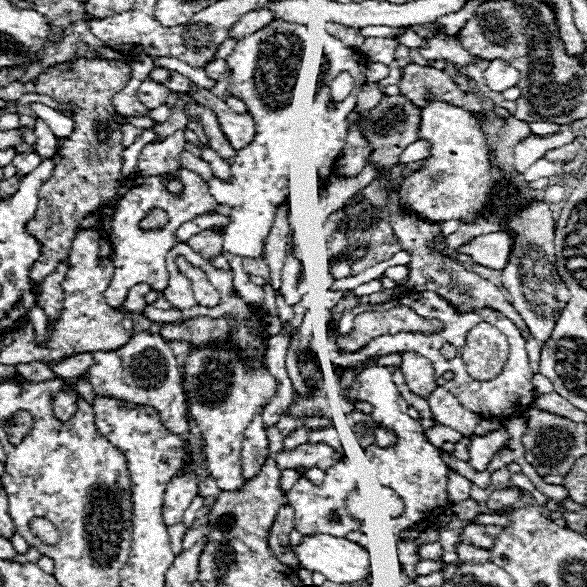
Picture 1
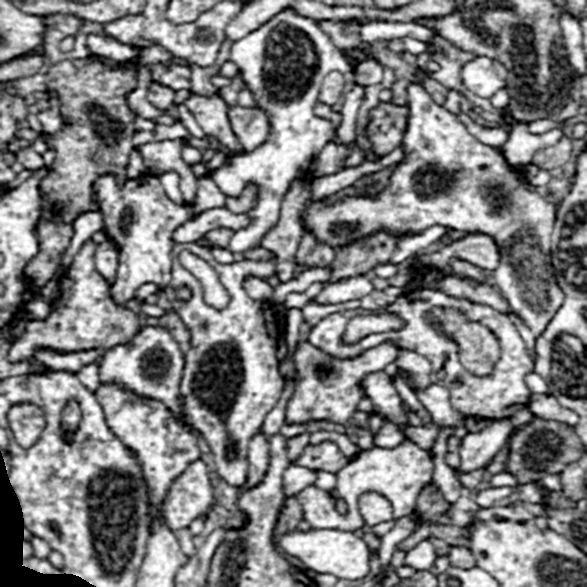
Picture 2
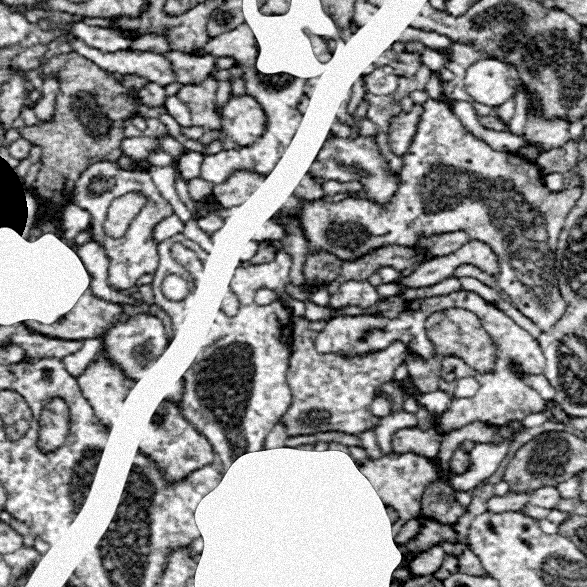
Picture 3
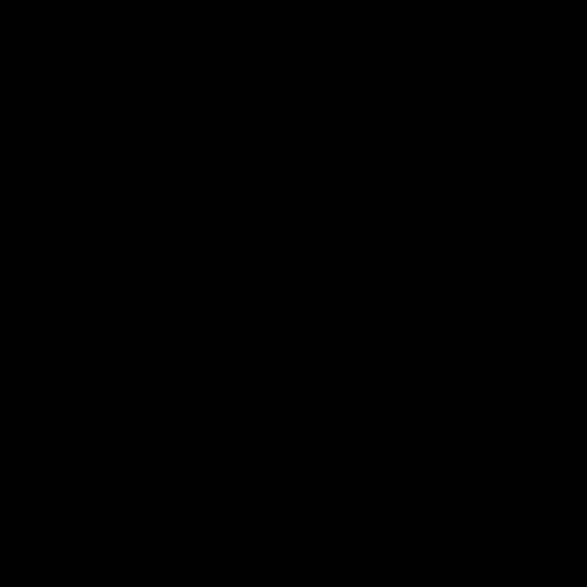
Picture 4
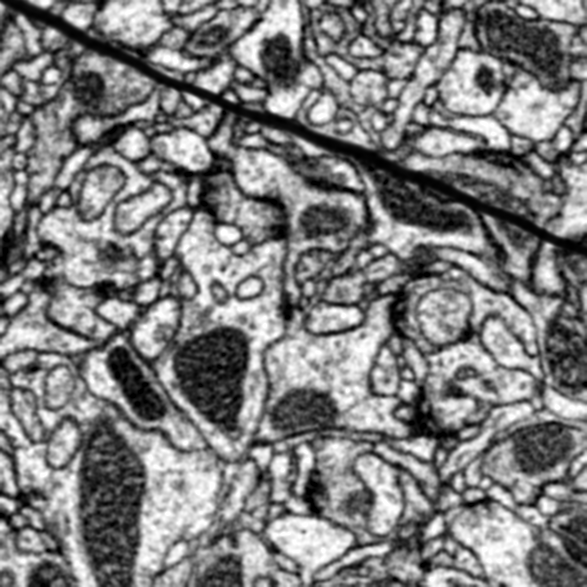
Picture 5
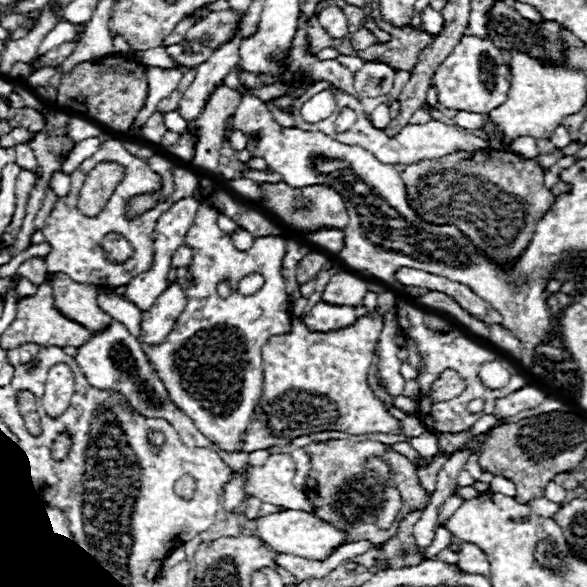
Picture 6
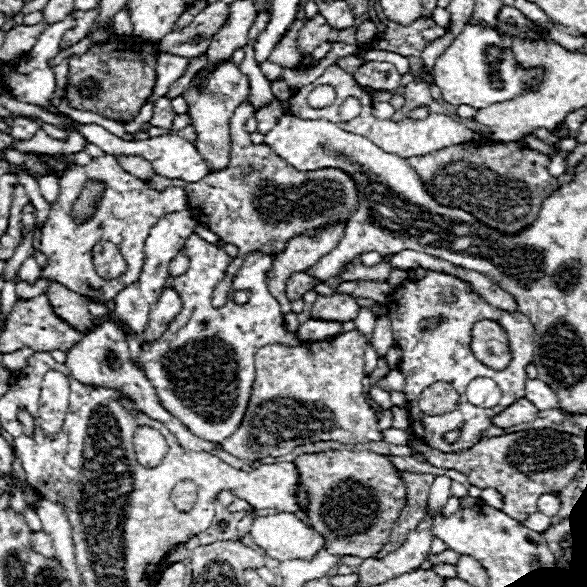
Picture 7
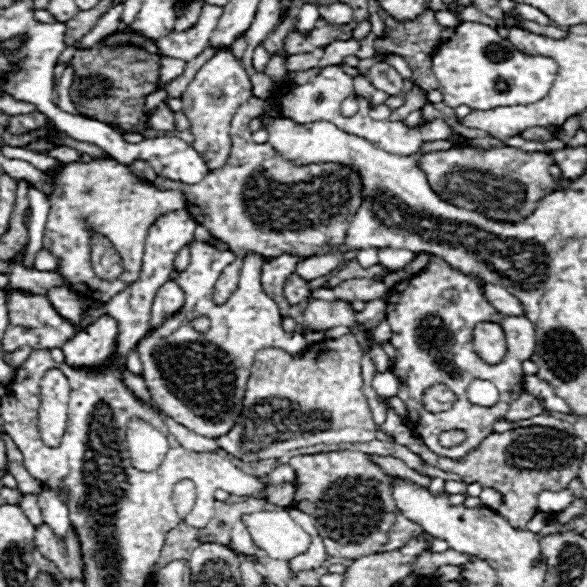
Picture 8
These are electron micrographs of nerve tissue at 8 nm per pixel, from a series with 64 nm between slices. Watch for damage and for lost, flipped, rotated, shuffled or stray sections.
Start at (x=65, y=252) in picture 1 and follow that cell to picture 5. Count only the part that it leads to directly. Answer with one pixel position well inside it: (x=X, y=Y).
(x=103, y=79)

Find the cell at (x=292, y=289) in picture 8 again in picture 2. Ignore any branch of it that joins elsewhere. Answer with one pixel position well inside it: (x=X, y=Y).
(x=314, y=254)

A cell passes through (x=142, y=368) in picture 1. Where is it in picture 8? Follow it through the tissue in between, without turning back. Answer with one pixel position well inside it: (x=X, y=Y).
(x=170, y=299)

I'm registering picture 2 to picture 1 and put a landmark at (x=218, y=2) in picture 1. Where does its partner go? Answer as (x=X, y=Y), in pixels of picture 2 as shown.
(x=226, y=1)

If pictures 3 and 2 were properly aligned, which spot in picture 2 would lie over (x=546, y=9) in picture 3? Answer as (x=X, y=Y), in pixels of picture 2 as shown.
(x=536, y=3)

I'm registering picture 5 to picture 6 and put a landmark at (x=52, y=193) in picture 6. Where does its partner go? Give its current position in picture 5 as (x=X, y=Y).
(x=48, y=201)

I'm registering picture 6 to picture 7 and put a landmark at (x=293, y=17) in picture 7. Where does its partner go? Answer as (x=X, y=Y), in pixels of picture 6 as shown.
(x=287, y=27)

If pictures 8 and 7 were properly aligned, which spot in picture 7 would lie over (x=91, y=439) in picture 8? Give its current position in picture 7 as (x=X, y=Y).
(x=91, y=439)

